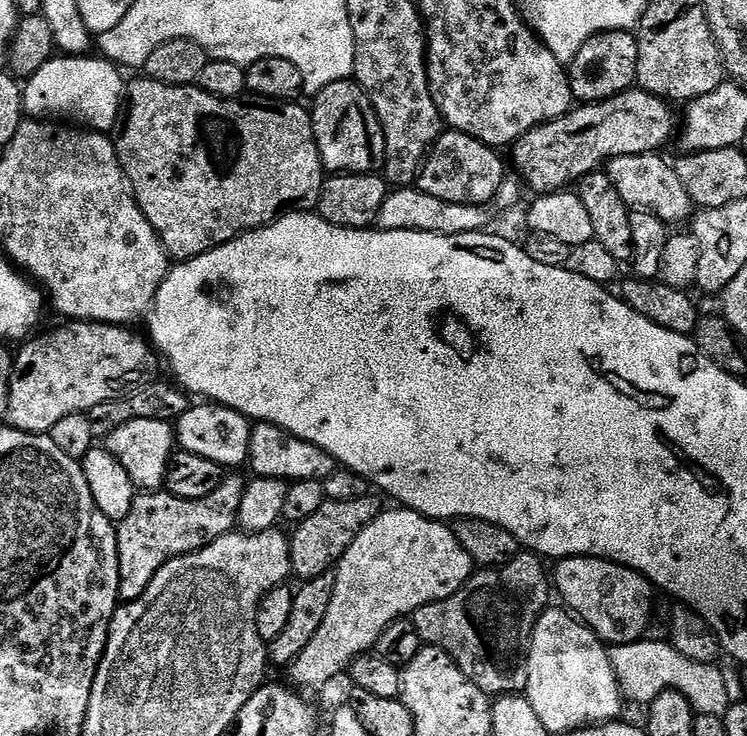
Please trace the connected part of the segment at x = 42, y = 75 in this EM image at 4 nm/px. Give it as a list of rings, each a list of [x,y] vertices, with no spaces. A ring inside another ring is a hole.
[[[67,54],[57,55],[47,60],[33,76],[27,77],[22,88],[22,108],[29,117],[41,122],[67,122],[72,126],[83,126],[94,132],[111,133],[111,128],[117,124],[122,116],[122,101],[126,96],[126,80],[120,77],[121,69],[113,64],[111,60],[97,58],[91,60],[91,55],[69,56]]]

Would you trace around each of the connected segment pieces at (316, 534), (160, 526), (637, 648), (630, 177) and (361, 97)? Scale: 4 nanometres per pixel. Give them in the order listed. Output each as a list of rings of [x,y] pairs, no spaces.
[[[372,498],[363,500],[351,500],[350,502],[338,502],[325,499],[315,514],[310,514],[302,523],[295,525],[291,533],[288,549],[290,550],[290,562],[292,571],[301,581],[313,580],[322,574],[333,571],[340,559],[346,554],[346,550],[354,542],[356,535],[365,528],[371,520],[378,515],[378,507]]]
[[[228,474],[214,494],[201,500],[183,500],[163,490],[137,495],[130,514],[119,521],[116,533],[121,601],[140,599],[166,562],[202,550],[210,542],[229,535],[237,527],[245,487],[245,481],[240,481],[236,474]]]
[[[644,638],[630,644],[613,645],[608,657],[619,683],[621,697],[647,706],[666,690],[678,690],[688,699],[697,715],[723,717],[731,705],[726,678],[717,665],[692,661],[683,656],[671,643]]]
[[[644,153],[613,157],[606,166],[608,177],[625,205],[632,210],[652,212],[664,223],[675,226],[691,217],[694,210],[692,199],[676,174],[675,167],[657,153]]]
[[[355,79],[339,80],[326,86],[321,92],[315,93],[312,114],[312,129],[316,145],[320,151],[320,161],[325,169],[332,174],[376,174],[381,171],[380,161],[384,160],[384,133],[379,127],[376,111],[372,108],[372,100]]]

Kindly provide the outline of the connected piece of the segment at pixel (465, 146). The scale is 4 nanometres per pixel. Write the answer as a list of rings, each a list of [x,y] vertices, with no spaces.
[[[455,130],[441,131],[440,137],[432,145],[418,173],[420,191],[451,204],[469,206],[488,206],[493,203],[506,178],[501,153],[489,144],[483,144],[465,132]]]

